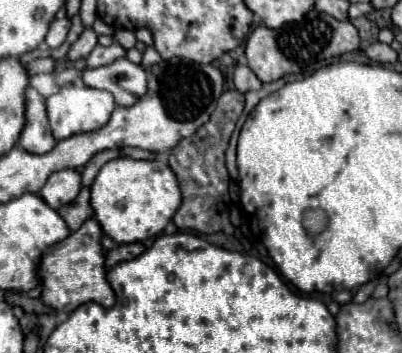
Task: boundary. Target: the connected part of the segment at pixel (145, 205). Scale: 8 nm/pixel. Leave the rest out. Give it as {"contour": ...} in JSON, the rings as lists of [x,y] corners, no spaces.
{"contour":[[[119,157],[115,161],[109,161],[101,167],[99,175],[95,177],[95,183],[91,185],[91,207],[95,209],[95,217],[101,223],[103,231],[113,237],[117,243],[135,243],[135,241],[147,241],[157,237],[165,225],[171,221],[175,211],[181,205],[181,189],[175,173],[167,165],[167,159],[129,159]]]}

